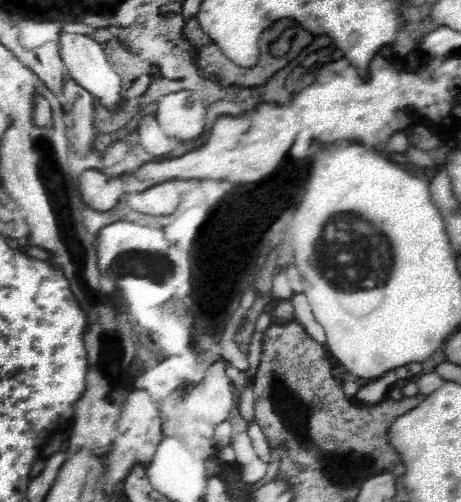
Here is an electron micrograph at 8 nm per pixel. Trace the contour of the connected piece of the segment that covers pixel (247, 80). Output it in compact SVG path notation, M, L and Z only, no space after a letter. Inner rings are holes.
M190 18L188 22L186 22L186 26L184 26L184 36L186 36L186 40L192 44L192 48L196 50L196 66L198 66L198 72L204 76L204 78L212 78L212 80L216 80L216 82L220 82L222 86L262 86L268 78L272 78L278 70L282 70L292 58L296 58L310 42L312 42L312 34L310 32L306 32L300 24L296 24L294 20L278 20L276 24L272 24L270 28L266 28L264 32L262 32L262 36L260 36L260 60L258 60L258 64L254 66L254 68L240 68L240 66L236 66L234 62L230 62L226 56L224 56L224 52L200 30L200 26L198 26L198 22L196 22L196 18ZM286 28L294 28L296 30L296 38L294 38L294 42L292 42L292 50L284 56L284 58L276 58L276 56L272 56L270 54L270 44L286 30Z

